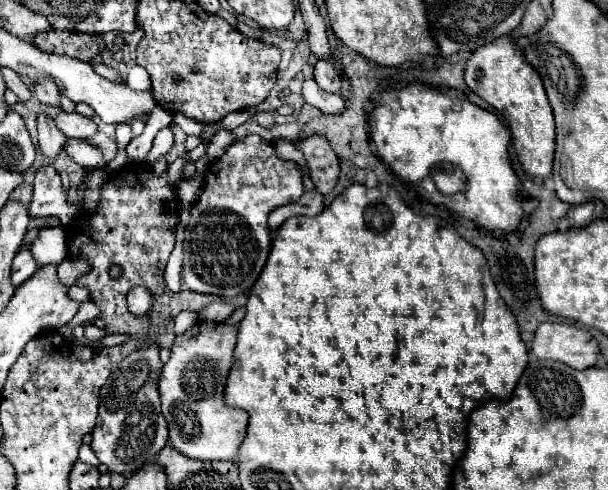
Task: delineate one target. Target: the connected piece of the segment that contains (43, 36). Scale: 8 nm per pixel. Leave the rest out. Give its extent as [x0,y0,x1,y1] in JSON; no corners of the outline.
[33,30,105,62]

